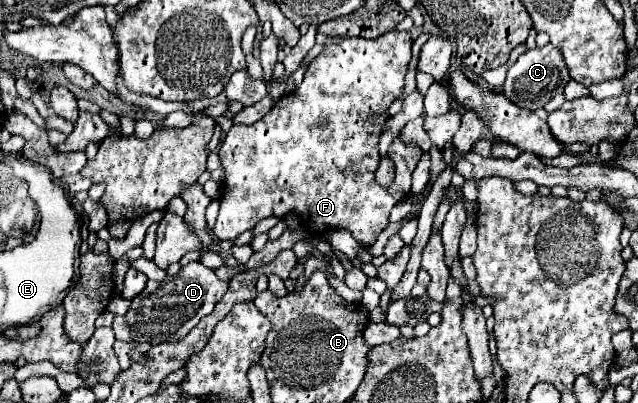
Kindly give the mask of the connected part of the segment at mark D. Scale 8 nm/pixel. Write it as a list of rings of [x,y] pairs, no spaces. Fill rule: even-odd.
[[[191,261],[177,275],[167,275],[161,283],[147,281],[147,287],[133,299],[125,317],[139,343],[149,341],[151,345],[157,345],[163,341],[175,341],[185,337],[201,321],[201,317],[213,311],[227,287],[229,283],[221,281],[213,269],[207,269],[199,261]]]

